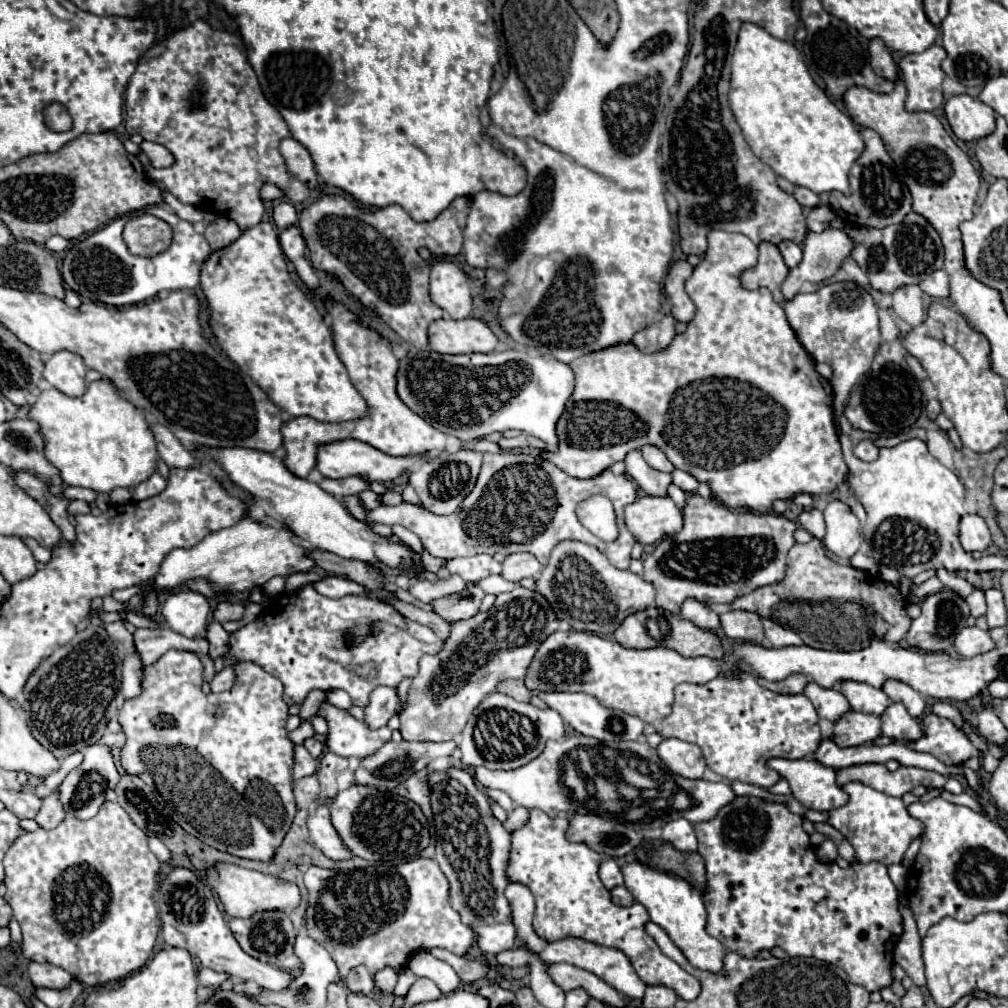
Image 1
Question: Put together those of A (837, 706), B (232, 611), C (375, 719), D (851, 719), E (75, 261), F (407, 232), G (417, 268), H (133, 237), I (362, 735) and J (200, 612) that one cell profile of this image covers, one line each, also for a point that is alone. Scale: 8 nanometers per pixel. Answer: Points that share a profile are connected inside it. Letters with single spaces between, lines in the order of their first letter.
A
B
C
D
E
F G
H
I
J

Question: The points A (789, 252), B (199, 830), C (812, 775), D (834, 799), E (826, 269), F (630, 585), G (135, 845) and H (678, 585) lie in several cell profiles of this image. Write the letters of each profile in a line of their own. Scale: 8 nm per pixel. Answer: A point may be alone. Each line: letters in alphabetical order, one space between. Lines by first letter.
A
B
C D
E
F
G
H

